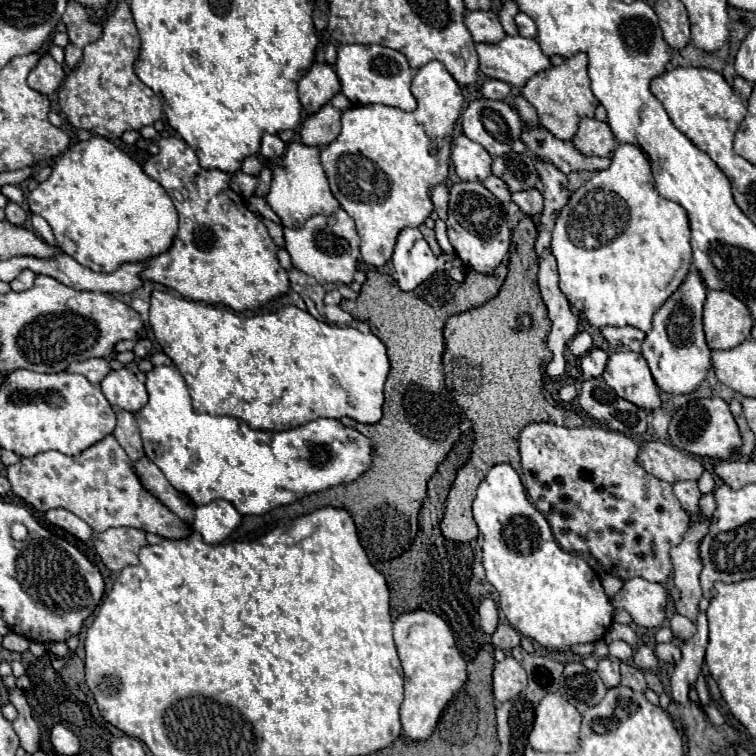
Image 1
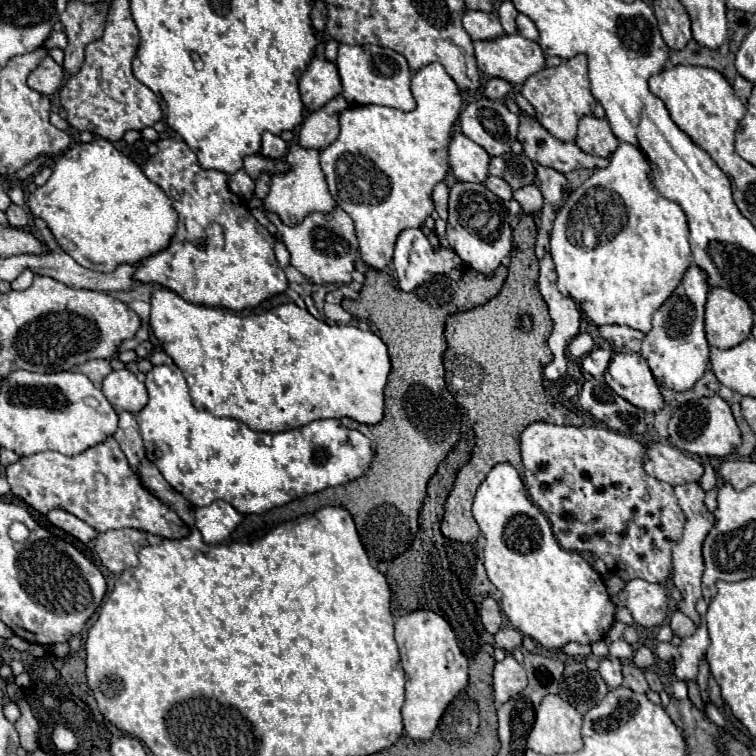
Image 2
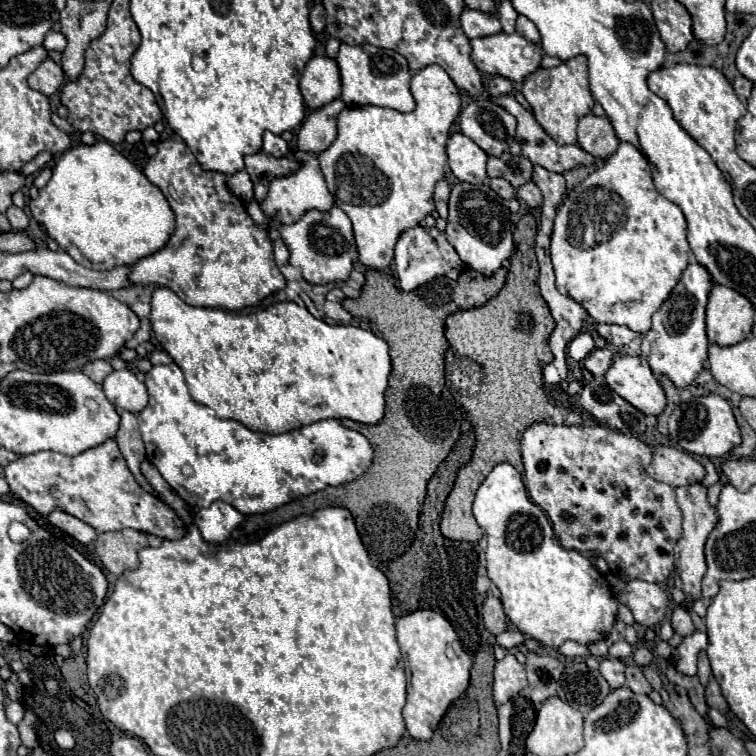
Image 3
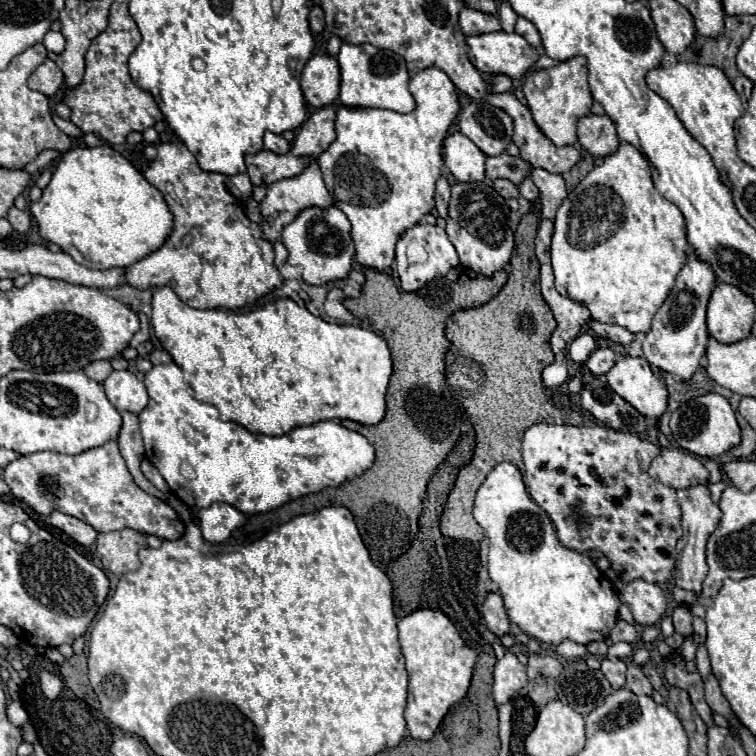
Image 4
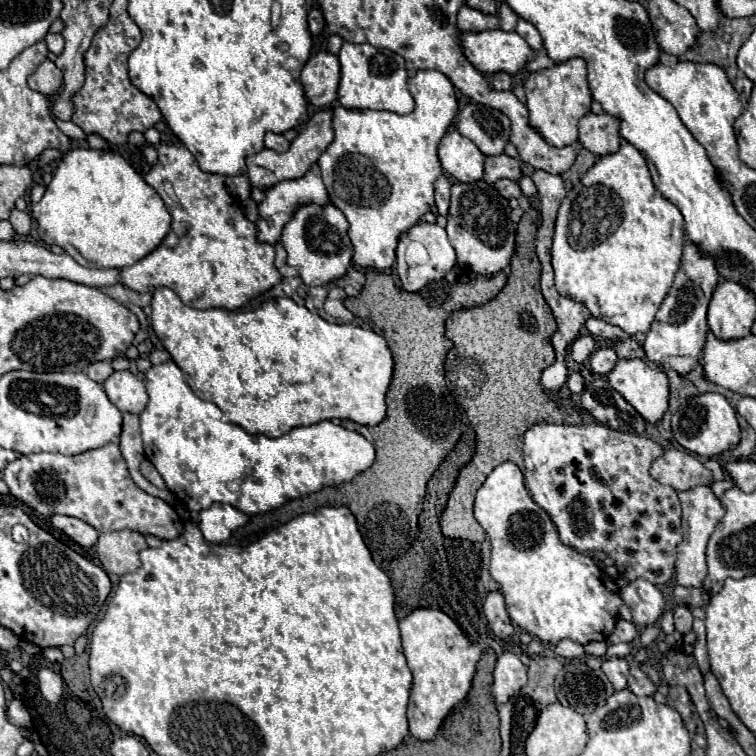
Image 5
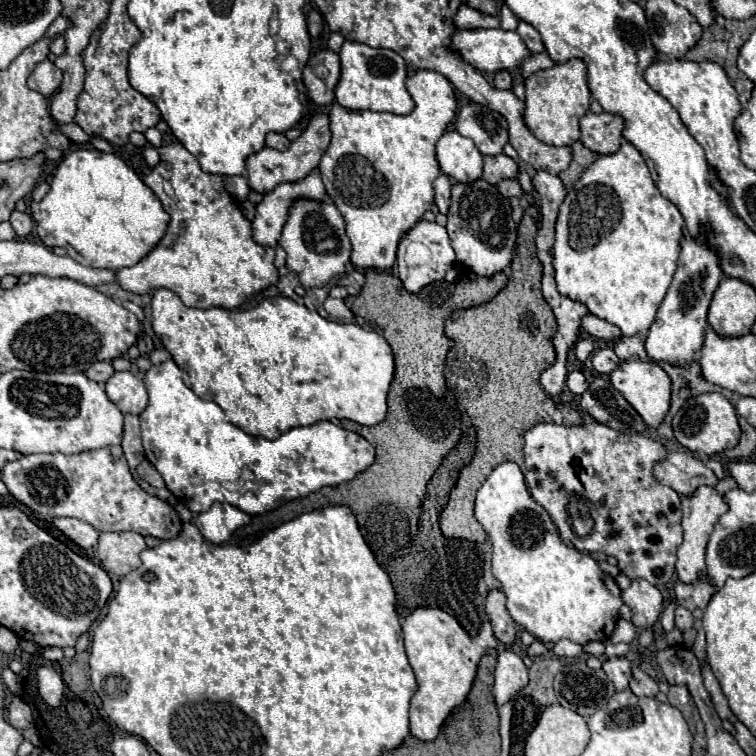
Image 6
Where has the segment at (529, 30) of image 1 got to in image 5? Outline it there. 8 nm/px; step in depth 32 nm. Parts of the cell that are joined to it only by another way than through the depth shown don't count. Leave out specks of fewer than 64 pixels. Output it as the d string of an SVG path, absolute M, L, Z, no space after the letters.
M518 20L518 26L516 26L516 32L530 44L532 50L540 50L542 48L542 38L540 38L540 32L534 28L534 24L526 22L526 20Z

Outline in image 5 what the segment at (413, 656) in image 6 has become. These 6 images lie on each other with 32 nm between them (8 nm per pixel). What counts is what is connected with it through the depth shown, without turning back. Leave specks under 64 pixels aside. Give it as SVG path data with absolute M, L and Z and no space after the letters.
M420 608L408 614L400 622L400 638L412 672L412 692L406 712L408 730L418 740L432 740L446 714L466 698L482 650L491 647L499 657L505 649L490 636L482 636L480 642L472 644L448 614L432 608Z

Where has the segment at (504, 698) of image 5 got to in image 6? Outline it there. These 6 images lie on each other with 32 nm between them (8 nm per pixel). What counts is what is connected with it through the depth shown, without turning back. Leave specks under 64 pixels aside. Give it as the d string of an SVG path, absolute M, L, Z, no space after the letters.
M502 650L498 654L498 664L494 670L494 700L496 706L506 704L512 696L516 696L528 684L528 668L522 658L510 650Z

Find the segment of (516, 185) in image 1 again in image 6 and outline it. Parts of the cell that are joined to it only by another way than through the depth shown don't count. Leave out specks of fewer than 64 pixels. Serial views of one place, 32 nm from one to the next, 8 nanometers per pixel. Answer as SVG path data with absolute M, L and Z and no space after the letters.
M506 154L498 156L484 156L484 180L490 184L498 184L502 178L516 178L518 176L518 162Z

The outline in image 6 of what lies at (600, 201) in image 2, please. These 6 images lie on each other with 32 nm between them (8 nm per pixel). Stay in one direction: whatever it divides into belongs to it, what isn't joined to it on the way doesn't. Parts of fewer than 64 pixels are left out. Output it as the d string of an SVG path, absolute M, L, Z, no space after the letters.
M624 140L618 152L598 156L560 206L552 260L558 292L570 300L586 304L590 314L618 326L624 336L646 332L654 322L656 310L674 278L682 236L684 218L680 210L658 192L644 158L630 142Z

